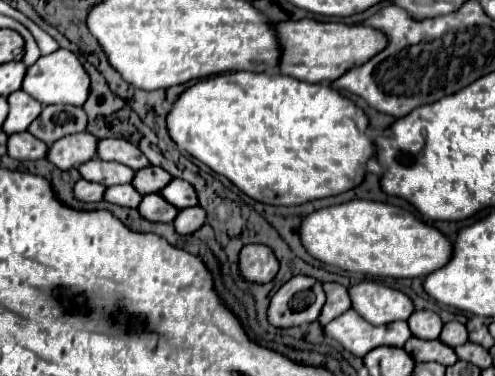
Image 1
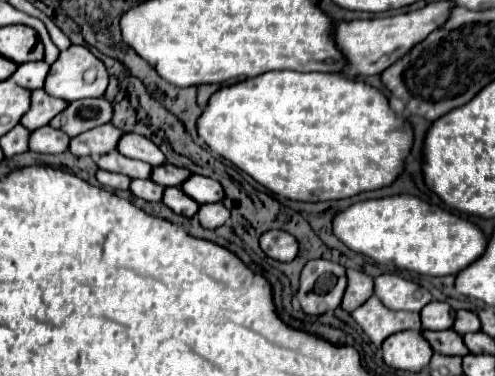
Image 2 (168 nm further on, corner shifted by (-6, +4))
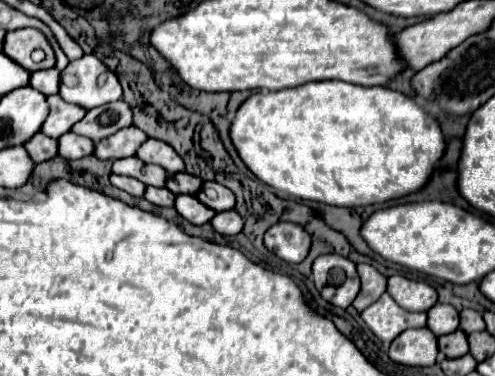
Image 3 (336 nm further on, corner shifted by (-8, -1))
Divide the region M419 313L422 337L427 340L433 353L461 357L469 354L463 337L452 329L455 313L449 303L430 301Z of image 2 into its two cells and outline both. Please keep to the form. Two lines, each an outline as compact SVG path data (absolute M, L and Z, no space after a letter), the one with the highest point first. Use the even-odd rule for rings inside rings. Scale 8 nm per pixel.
M430 301L422 311L421 326L424 330L441 331L452 329L455 322L455 313L449 303Z
M454 329L430 331L421 330L422 337L427 340L428 345L432 348L433 353L442 354L444 356L461 356L469 354L467 346L463 342L463 337Z

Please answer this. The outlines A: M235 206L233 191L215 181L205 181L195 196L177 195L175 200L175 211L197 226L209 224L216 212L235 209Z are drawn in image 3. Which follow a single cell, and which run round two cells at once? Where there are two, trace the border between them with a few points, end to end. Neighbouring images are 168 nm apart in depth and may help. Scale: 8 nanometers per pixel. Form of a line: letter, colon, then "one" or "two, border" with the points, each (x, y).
A: two, border (195, 195), (202, 203), (217, 211)

